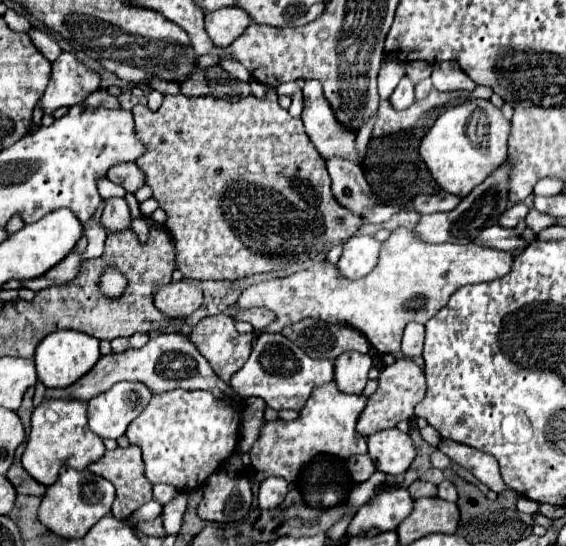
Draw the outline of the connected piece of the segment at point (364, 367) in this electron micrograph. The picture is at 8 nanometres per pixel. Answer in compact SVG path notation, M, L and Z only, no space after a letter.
M347 351L335 359L335 383L343 393L361 395L369 377L369 369L373 367L371 355L361 355L355 351Z

